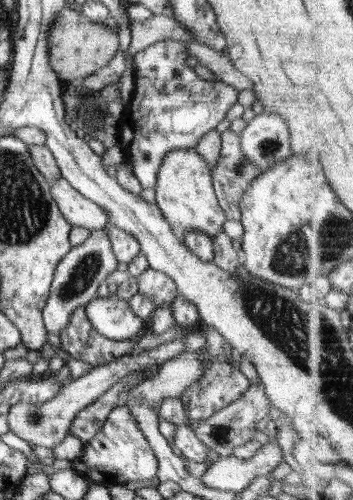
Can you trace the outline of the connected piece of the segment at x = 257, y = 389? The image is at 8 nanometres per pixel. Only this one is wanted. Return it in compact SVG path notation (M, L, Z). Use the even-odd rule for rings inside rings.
M250 381L248 390L232 404L229 404L223 410L215 412L207 419L197 421L188 419L188 424L201 443L208 446L210 450L216 451L219 456L228 456L234 453L235 447L243 445L254 438L257 431L257 428L255 428L257 422L261 421L272 409L270 399L264 392L262 381L256 383Z

